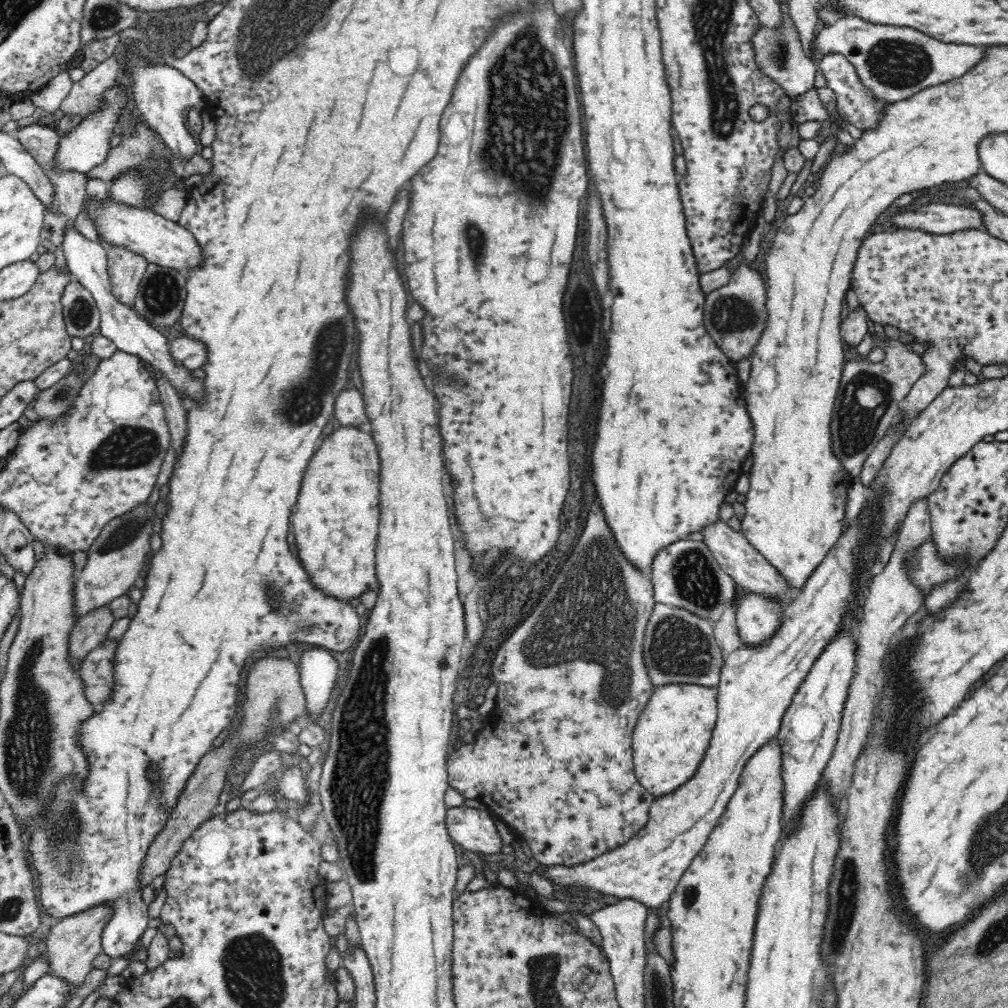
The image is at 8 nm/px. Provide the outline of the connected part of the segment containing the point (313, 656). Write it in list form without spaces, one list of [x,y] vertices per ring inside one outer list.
[[[314,648],[302,654],[299,673],[307,708],[316,720],[320,720],[320,714],[328,706],[332,688],[336,686],[338,662],[328,651]]]

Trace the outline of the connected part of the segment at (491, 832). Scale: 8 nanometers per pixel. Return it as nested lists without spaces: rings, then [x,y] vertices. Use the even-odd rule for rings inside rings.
[[[460,806],[446,810],[446,826],[450,839],[473,853],[496,854],[503,847],[494,825],[494,816],[487,810]]]

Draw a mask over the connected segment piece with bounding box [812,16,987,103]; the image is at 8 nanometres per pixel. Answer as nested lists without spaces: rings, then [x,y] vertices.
[[[842,16],[835,24],[819,28],[814,41],[814,62],[818,63],[826,52],[843,54],[854,65],[860,81],[868,89],[866,93],[885,103],[908,98],[924,88],[964,76],[987,51],[984,46],[940,42],[911,26],[873,24],[858,16]]]

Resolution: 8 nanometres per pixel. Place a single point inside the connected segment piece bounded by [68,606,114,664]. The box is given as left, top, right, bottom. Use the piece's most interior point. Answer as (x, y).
(89, 632)

